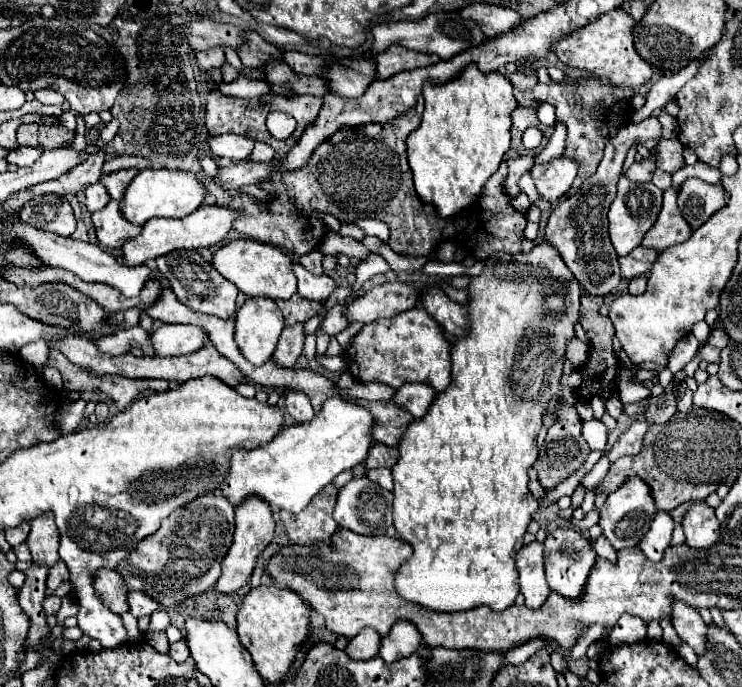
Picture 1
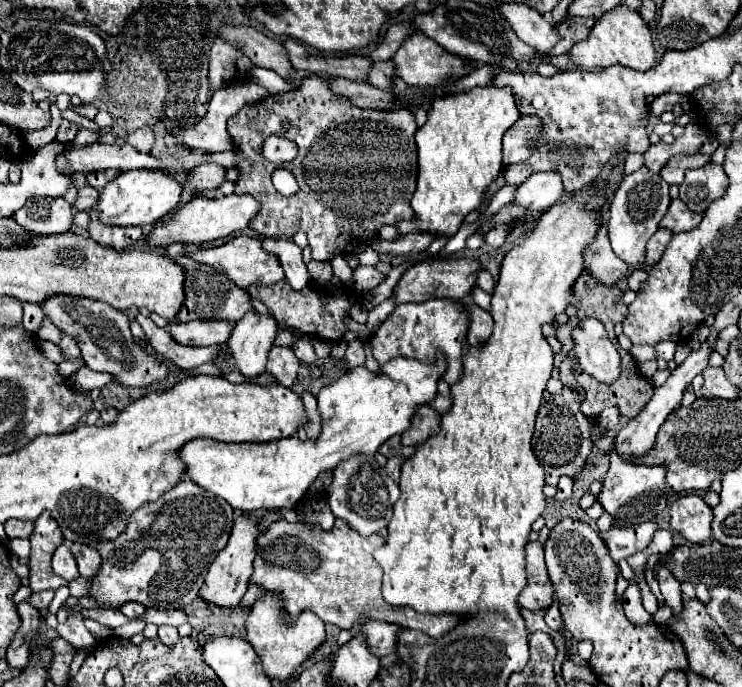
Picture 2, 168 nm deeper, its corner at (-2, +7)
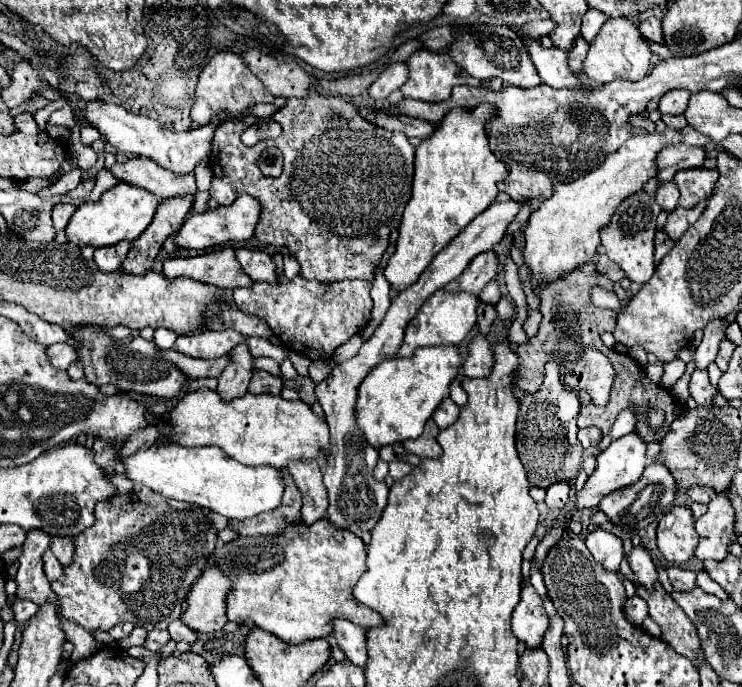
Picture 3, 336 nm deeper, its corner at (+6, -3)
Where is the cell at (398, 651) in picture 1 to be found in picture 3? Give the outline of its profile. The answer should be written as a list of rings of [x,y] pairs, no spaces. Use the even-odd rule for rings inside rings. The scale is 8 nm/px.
[[[336,618],[334,620],[334,630],[332,630],[332,640],[346,652],[346,658],[364,668],[366,666],[366,630],[352,624],[350,620]]]

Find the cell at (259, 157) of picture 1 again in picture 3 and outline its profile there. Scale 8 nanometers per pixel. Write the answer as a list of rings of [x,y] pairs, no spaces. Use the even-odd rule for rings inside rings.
[[[130,158],[126,164],[112,166],[110,172],[126,184],[132,184],[132,186],[152,192],[154,196],[158,196],[158,200],[166,200],[172,196],[196,194],[194,174],[178,176],[174,172],[164,170],[154,160]]]

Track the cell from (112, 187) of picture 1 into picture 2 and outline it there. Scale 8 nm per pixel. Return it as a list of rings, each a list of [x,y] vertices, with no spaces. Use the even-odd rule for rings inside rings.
[[[98,170],[98,172],[88,174],[88,182],[90,182],[90,186],[94,186],[96,190],[102,190],[102,188],[104,188],[108,182],[112,182],[118,174],[120,174],[120,170]]]

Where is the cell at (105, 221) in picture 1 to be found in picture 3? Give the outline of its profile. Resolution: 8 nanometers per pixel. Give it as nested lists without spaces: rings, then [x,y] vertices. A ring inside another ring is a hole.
[[[120,242],[116,246],[104,246],[94,250],[94,262],[98,264],[100,272],[116,272],[120,264],[124,262],[126,254],[130,250],[130,242]]]

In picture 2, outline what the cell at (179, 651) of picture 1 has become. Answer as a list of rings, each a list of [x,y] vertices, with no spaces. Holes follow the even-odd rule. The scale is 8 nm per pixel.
[[[160,626],[158,628],[158,638],[164,642],[164,644],[168,644],[168,646],[172,646],[172,642],[178,642],[178,630],[174,628],[174,626]]]

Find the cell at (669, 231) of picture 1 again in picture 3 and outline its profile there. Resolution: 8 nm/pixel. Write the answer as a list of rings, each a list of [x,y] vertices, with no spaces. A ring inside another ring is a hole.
[[[696,204],[696,206],[690,208],[690,210],[678,206],[674,212],[668,214],[668,220],[666,220],[666,226],[664,226],[666,234],[668,234],[672,240],[678,240],[678,238],[690,228],[690,224],[694,224],[694,222],[698,220],[698,216],[702,214],[704,208],[706,208],[706,204],[704,204],[704,206]]]

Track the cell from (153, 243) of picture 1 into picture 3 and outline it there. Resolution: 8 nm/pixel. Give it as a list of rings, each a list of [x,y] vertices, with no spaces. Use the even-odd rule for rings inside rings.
[[[242,194],[230,206],[220,206],[204,214],[192,214],[190,218],[186,218],[186,222],[182,224],[176,236],[176,244],[186,250],[206,250],[206,248],[212,248],[212,246],[218,246],[230,240],[238,240],[238,242],[248,240],[254,236],[254,228],[260,220],[260,214],[262,214],[260,202],[254,200],[250,194]]]

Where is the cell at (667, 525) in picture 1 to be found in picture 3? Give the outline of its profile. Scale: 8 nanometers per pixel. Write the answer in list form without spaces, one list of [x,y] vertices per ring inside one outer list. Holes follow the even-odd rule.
[[[594,530],[586,536],[586,546],[596,562],[600,562],[606,570],[618,572],[622,562],[622,540],[606,530]]]

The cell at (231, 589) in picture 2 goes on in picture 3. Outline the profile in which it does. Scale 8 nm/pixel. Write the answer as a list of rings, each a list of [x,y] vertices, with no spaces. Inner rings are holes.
[[[216,568],[204,570],[202,578],[188,592],[188,608],[182,622],[194,632],[216,632],[226,624],[224,596],[230,590],[230,580]]]

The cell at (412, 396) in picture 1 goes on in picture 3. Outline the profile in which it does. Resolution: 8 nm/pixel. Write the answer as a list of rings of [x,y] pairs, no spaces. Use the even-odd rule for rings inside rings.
[[[448,398],[448,400],[444,400],[444,402],[440,404],[440,408],[434,412],[432,418],[434,418],[434,422],[438,424],[438,428],[448,428],[450,424],[456,422],[458,414],[460,414],[460,408]]]

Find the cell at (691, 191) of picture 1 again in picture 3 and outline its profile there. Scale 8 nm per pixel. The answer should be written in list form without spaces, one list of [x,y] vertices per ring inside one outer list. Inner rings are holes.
[[[690,168],[682,170],[674,176],[674,182],[680,190],[680,202],[682,208],[692,208],[700,200],[708,200],[712,196],[712,190],[718,180],[718,170],[708,168]]]

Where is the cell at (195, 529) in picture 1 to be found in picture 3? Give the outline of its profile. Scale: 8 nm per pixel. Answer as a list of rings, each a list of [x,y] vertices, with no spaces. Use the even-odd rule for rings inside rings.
[[[138,488],[130,494],[122,494],[122,496],[112,496],[104,502],[98,502],[96,508],[94,508],[94,524],[92,528],[84,530],[80,536],[74,538],[74,560],[70,566],[64,566],[64,574],[60,576],[60,580],[52,582],[52,590],[60,602],[60,614],[66,618],[66,620],[72,620],[76,624],[80,624],[82,628],[86,628],[90,634],[94,632],[108,632],[112,626],[120,624],[120,622],[132,622],[136,626],[142,626],[146,628],[148,632],[150,630],[166,630],[170,622],[178,620],[180,614],[182,614],[182,600],[188,596],[188,590],[192,588],[192,584],[196,582],[198,574],[202,568],[206,568],[214,548],[216,548],[216,530],[210,526],[206,514],[206,510],[202,508],[196,508],[196,506],[190,506],[190,504],[184,504],[180,500],[168,500],[156,492],[152,492],[150,488]]]

